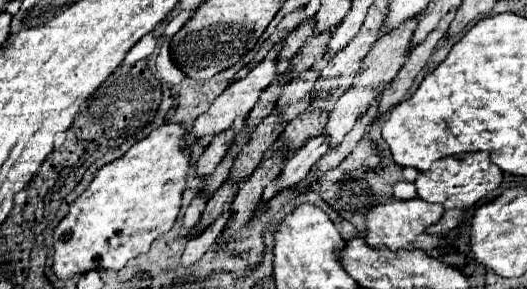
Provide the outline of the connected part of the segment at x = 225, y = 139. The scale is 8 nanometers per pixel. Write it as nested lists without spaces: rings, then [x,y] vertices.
[[[227,129],[227,131],[221,131],[219,135],[215,135],[215,139],[209,143],[209,147],[203,151],[201,159],[197,161],[197,173],[201,177],[207,177],[215,171],[215,167],[219,165],[219,161],[225,157],[229,145],[233,143],[233,129]]]

